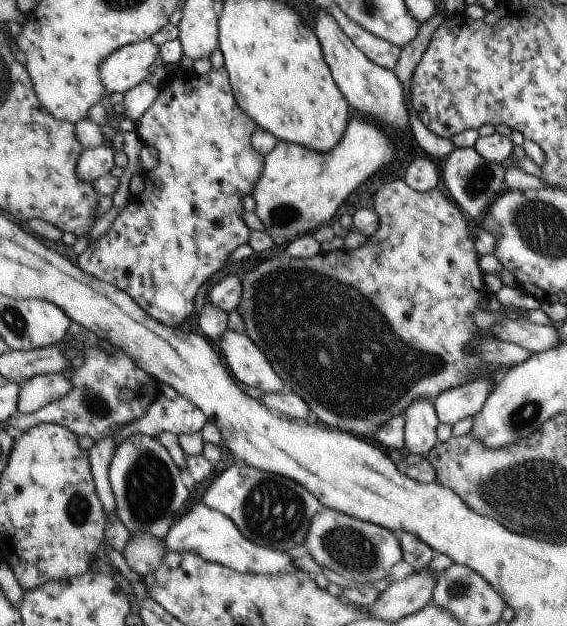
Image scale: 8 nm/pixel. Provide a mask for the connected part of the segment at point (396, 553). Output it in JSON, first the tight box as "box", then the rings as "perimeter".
{"box":[303,508,403,588],"perimeter":[[[323,508],[321,513],[316,514],[303,545],[303,550],[309,552],[322,568],[335,571],[349,583],[361,583],[363,588],[370,588],[371,583],[389,575],[391,567],[403,559],[401,548],[399,539],[390,529],[331,508]]]}

